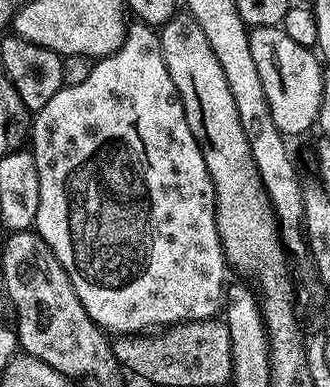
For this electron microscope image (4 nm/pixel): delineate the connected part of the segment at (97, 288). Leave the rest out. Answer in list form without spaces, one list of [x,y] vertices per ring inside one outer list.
[[[133,22],[127,28],[124,43],[112,55],[97,58],[90,69],[90,77],[82,85],[64,87],[41,111],[35,112],[30,123],[30,150],[38,169],[38,213],[34,231],[53,251],[54,257],[61,263],[77,294],[78,301],[85,307],[93,322],[108,333],[140,333],[145,329],[160,329],[165,325],[183,323],[193,319],[210,319],[221,310],[222,296],[226,291],[224,283],[224,250],[216,232],[216,194],[206,161],[202,161],[202,149],[186,125],[186,113],[180,100],[174,81],[162,61],[159,34],[153,28],[139,22]]]

